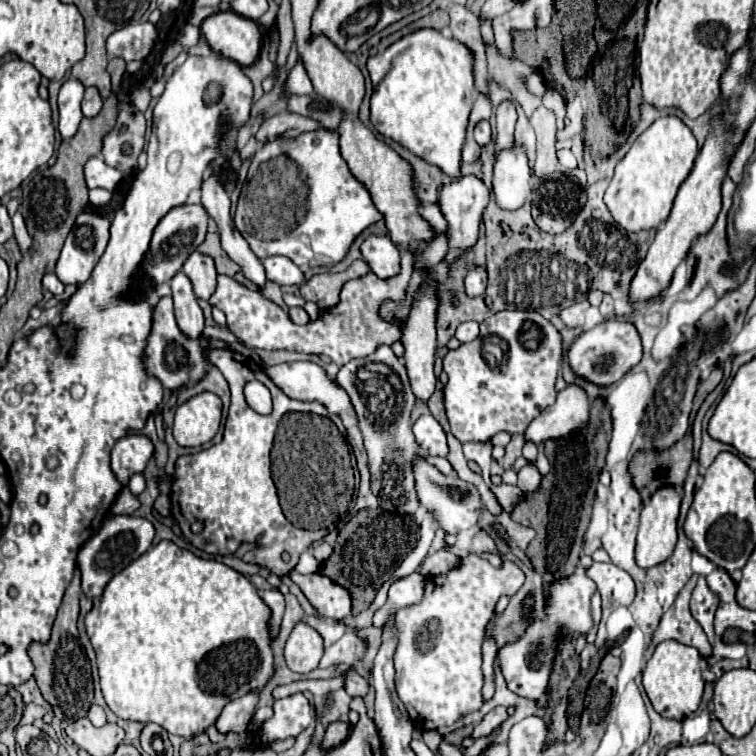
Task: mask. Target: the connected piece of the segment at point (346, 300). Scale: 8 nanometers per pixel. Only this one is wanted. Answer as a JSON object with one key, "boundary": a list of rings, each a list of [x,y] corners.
{"boundary":[[[410,252],[404,254],[406,258],[402,258],[400,272],[396,276],[382,280],[374,276],[374,272],[368,272],[356,280],[348,280],[340,292],[340,302],[334,308],[320,310],[318,320],[308,322],[306,326],[296,326],[278,304],[264,298],[260,292],[248,290],[244,284],[238,284],[230,276],[218,276],[216,292],[208,302],[226,314],[230,332],[248,348],[318,354],[328,356],[338,366],[344,366],[354,358],[370,356],[382,344],[392,346],[400,340],[398,322],[382,320],[382,316],[378,316],[378,308],[386,300],[402,300],[402,296],[406,296],[406,284],[410,282],[414,270],[414,256]]]}

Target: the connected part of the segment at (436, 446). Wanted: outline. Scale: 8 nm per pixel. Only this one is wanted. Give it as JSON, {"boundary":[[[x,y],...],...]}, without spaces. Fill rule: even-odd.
{"boundary":[[[422,414],[414,422],[414,436],[420,444],[420,448],[430,454],[430,456],[446,456],[448,446],[446,446],[446,434],[442,426],[432,418],[432,414]]]}

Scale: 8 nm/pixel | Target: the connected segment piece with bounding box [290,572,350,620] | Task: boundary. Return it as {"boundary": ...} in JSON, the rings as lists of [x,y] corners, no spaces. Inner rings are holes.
{"boundary":[[[292,572],[290,578],[300,586],[300,590],[320,616],[342,620],[350,614],[350,592],[346,592],[346,588],[342,588],[340,584],[334,584],[328,576],[322,576],[320,572],[306,576]]]}

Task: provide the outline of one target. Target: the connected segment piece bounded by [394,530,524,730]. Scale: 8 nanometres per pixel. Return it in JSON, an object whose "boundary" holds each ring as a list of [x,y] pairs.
{"boundary":[[[478,530],[470,554],[460,558],[460,564],[446,574],[428,576],[424,598],[418,604],[400,608],[396,612],[396,628],[398,628],[398,648],[394,656],[396,668],[396,692],[404,702],[412,722],[424,730],[438,730],[444,726],[452,726],[462,714],[470,714],[482,706],[482,640],[486,634],[486,624],[492,618],[494,606],[500,596],[514,596],[518,588],[524,584],[524,572],[512,562],[502,558],[502,566],[496,568],[488,560],[480,558],[482,552],[496,552],[496,542],[486,530]]]}

